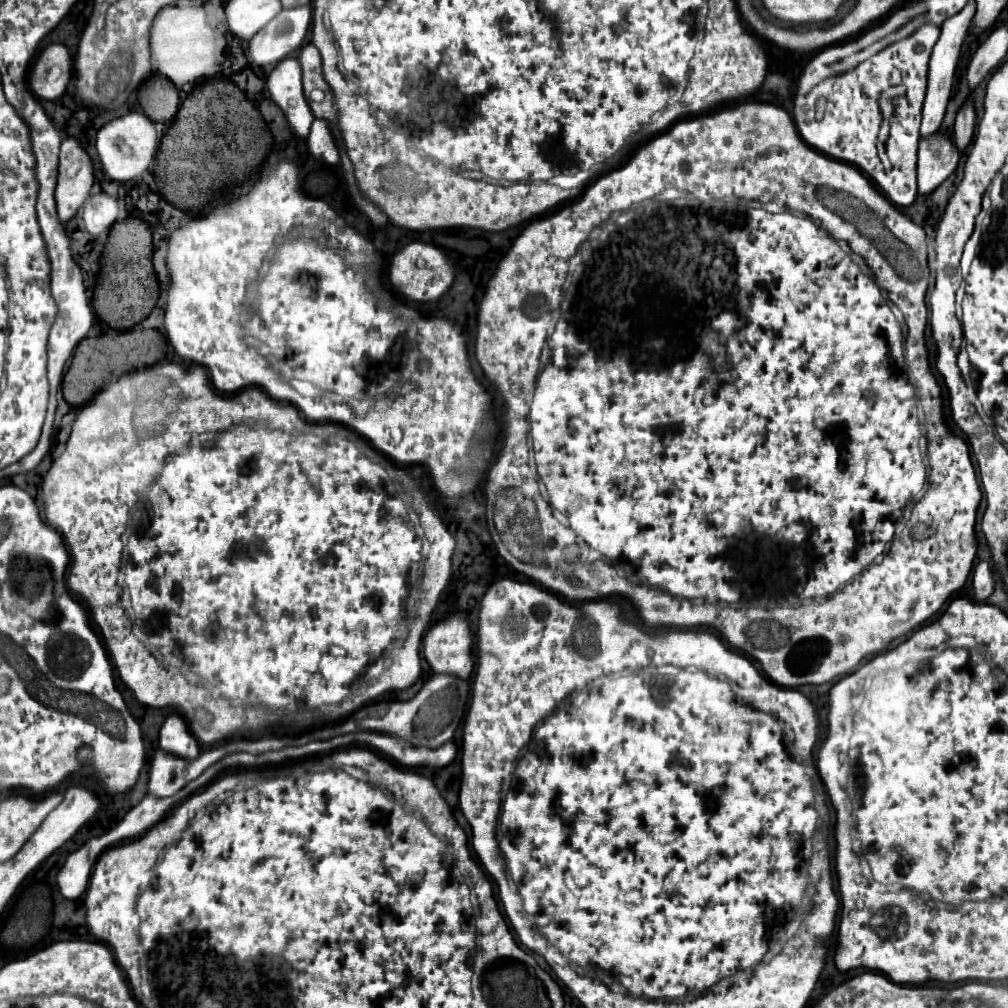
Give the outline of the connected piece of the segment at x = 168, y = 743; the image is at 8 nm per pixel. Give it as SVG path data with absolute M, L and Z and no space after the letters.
M169 715L159 731L159 747L179 759L197 759L199 755L199 743L191 739L191 733L187 727L183 727L183 719L179 715Z

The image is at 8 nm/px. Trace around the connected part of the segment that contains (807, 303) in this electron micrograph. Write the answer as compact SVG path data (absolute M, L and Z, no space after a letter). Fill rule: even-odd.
M739 103L739 105L731 105L731 107L723 107L723 109L719 109L719 111L713 111L713 113L711 113L711 115L701 115L701 117L695 117L695 119L689 119L689 121L679 121L679 123L675 123L675 125L673 125L673 127L671 127L671 129L669 129L669 131L665 131L665 133L661 133L661 135L657 135L657 137L655 137L655 139L651 139L651 141L649 141L649 143L645 143L645 145L643 145L643 147L639 147L639 149L637 149L637 151L635 151L635 155L633 155L633 157L631 157L631 159L629 159L629 161L627 161L627 163L625 163L625 165L623 165L623 167L619 167L619 169L615 169L615 171L611 171L611 173L605 173L605 175L601 175L601 177L599 177L599 179L597 179L597 181L593 181L593 183L591 183L591 185L589 185L589 187L587 187L587 189L585 189L585 193L583 193L583 195L581 195L581 197L579 197L579 199L575 199L575 201L571 201L571 203L565 203L565 205L561 205L561 207L559 207L559 209L557 209L557 211L549 211L549 213L547 213L547 215L541 215L541 217L539 217L539 219L535 219L535 221L531 221L531 223L529 223L529 225L527 225L527 229L525 229L525 231L523 231L523 233L521 233L521 235L519 235L519 237L517 237L517 241L515 241L515 243L513 243L513 247L511 247L511 249L509 249L509 253L507 253L507 255L505 255L505 259L503 259L503 261L501 261L501 263L499 263L499 267L497 267L497 273L495 273L495 275L493 275L493 277L491 277L491 281L489 281L489 285L487 285L487 291L485 291L485 297L483 297L483 301L481 301L481 307L479 307L479 317L477 317L477 323L479 323L479 327L477 327L477 339L475 339L475 357L477 357L477 361L479 361L479 365L481 365L481 369L483 369L483 373L485 373L485 377L487 377L487 381L489 381L489 383L491 383L491 385L493 385L493 387L495 387L495 389L497 389L497 393L499 393L499 397L501 397L501 401L503 401L503 413L501 413L501 423L503 423L503 433L501 433L501 439L499 439L499 441L501 441L501 451L499 451L499 453L497 453L497 457L495 457L495 461L493 461L493 463L491 463L491 467L489 467L489 471L487 471L487 481L485 481L485 497L487 497L487 523L489 523L489 531L491 531L491 537L493 537L493 543L495 543L495 547L497 547L497 551L499 551L499 555L501 555L501 557L503 557L503 559L505 559L505 561L507 561L507 563L511 563L511 565L513 565L513 567L515 567L515 569L517 569L517 571L519 571L519 573L523 573L523 575L527 575L527 577L531 577L531 579L533 579L533 581L537 581L537 583L539 583L539 585L543 585L543 587L545 587L545 589L549 589L549 591L555 591L555 593L557 593L557 595L561 595L561 597L565 597L565 599L567 599L567 601L593 601L593 599L599 599L599 597L611 597L611 595L623 595L623 597L627 597L627 599L629 599L629 601L631 601L631 603L633 603L633 605L635 605L635 607L637 607L637 611L639 611L639 615L641 615L641 617L643 617L643 621L645 621L645 623L647 623L647 625L653 625L653 627L655 627L655 625L665 625L665 627L685 627L685 629L691 629L691 627L713 627L713 629L717 629L717 631L719 631L719 633L721 633L721 635L723 635L723 637L725 637L725 639L727 639L727 641L729 641L729 643L731 643L731 645L733 645L733 647L737 647L737 649L739 649L739 651L743 651L743 653L747 653L747 655L749 655L749 657L753 657L753 659L757 659L757 661L759 661L759 663L761 663L761 667L763 667L763 671L765 671L765 673L767 673L767 675L769 675L769 677L771 677L771 679L773 679L773 681L775 681L775 683L777 683L777 685L781 685L781 687L799 687L799 685L821 685L821 683L829 683L829 681L833 681L833 679L837 679L837 677L841 677L841 675L847 675L847 673L851 673L851 671L853 671L853 669L855 669L855 667L857 667L857 665L859 665L859 663L861 663L861 661L863 661L863 659L865 659L865 657L867 657L867 655L873 655L873 653L879 653L879 651L883 651L883 649L885 649L885 647L887 647L887 645L889 645L889 643L891 643L891 641L893 641L893 639L897 639L897 637L901 637L901 635L905 635L905 633L909 633L909 631L913 631L913 629L915 629L915 627L919 627L919 625L923 625L923 623L927 623L927 621L929 621L929 619L931 619L931 617L933 617L933 615L935 615L935 613L937 613L937 611L939 611L939 609L941 609L941 607L943 607L943 603L945 603L945 601L947 601L947 599L949 599L949 595L951 595L951 593L955 593L955 591L959 591L959 589L961 589L961 587L963 587L963 583L965 583L965 581L967 581L967 575L969 575L969 571L971 571L971 567L973 567L973 559L975 559L975 553L977 553L977 539L975 539L975 513L977 513L977 507L979 507L979 503L981 503L981 491L979 491L979 485L977 485L977 477L975 477L975 469L973 469L973 465L971 465L971 457L969 457L969 449L967 449L967 445L965 445L965 441L963 441L963 439L961 439L961 437L957 437L957 435L953 435L953 433L951 433L951 431L949 431L949 429L947 429L947 425L945 425L945 421L943 421L943 413L941 413L941 389L939 389L939 385L937 385L937 379L935 379L935 375L933 375L933 373L931 373L931 369L929 369L929 357L927 357L927 347L925 347L925 325L927 325L927 307L925 307L925 293L927 293L927 285L929 285L929 269L927 269L927 237L925 237L925 231L923 231L923 229L921 229L921 227L919 227L919 225L915 225L915 223L913 223L913 221L911 221L911 219L909 219L909 217L907 217L907 215L903 215L903 213L899 213L899 211L897 211L897 209L895 209L895 207L893 207L893 205L891 205L891 203L889 203L889 201L887 201L887 199L885 199L885 197L883 197L883 195L881 195L881 193L879 193L879 191L875 191L875 189L873 189L873 185L871 185L871 183L869 183L869 179L865 179L865 175L863 175L863 173L861 173L861 171L859 171L859 169L855 169L855 167L853 167L853 165L847 165L847 163L841 163L841 161L837 161L837 159L831 159L831 157L827 157L827 155L823 155L823 153L819 153L819 151L815 151L815 149L811 149L811 147L809 147L809 145L807 145L807 143L805 143L805 141L803 141L803 139L801 139L801 137L799 137L799 133L797 133L797 127L795 127L795 123L793 123L793 119L791 119L791 115L789 115L789 113L787 113L787 111L785 111L785 109L781 109L781 107L775 107L775 105L769 105L769 103ZM819 191L833 191L833 193L845 193L845 195L849 195L849 197L855 197L855 199L859 199L859 201L863 201L863 203L865 203L865 205L867 205L867 207L871 207L871 211L873 211L873 213L875 213L875 215L877 215L877 217L879 217L879 219L881 219L881 221L883 221L883 225L885 225L885 227L887 227L887 229L889 229L889 231L891 231L891 233L893 233L893 237L895 237L895 239L899 239L899 241L901 241L901 243L905 243L905 245L907 245L907 249L909 249L909 251L911 251L911 257L913 257L913 265L911 265L911 275L909 275L909 279L905 279L905 277L903 277L903 273L899 273L899 271L897 271L897 269L895 269L895 267L893 267L893 265L891 265L891 263L889 263L889 259L887 259L887 257L885 257L885 255L883 255L883 253L881 253L881 251L879 251L879 249L877 249L877 247L875 247L875 245L873 245L873 241L871 241L871 239L867 239L867 237L865 237L865 235L863 235L863 233L859 233L859 231L857 231L857 227L855 227L855 225L853 225L853 223L847 223L847 221L845 221L845 219L843 219L843 217L841 217L841 215L839 215L839 213L837 213L837 211L835 211L835 209L831 209L831 207L827 207L827 205L825 205L825 203L823 203L823 201L821 201L821 199L819 199ZM734 195L735 195L735 197L736 197L736 198L737 198L737 199L738 199L738 200L739 200L739 201L731 201L731 203L723 203L723 201L722 201L722 200L724 200L724 198L725 198L725 197L727 197L727 196L734 196ZM744 199L749 199L749 201L751 201L751 199L753 199L753 201L759 201L759 203L767 203L767 201L773 201L773 203L779 203L779 205L785 205L785 207L789 207L789 209L791 209L791 211L793 211L793 213L803 213L803 215L809 215L809 217L811 217L811 219L817 219L817 221L819 221L819 223L821 223L821 227L823 227L823 229L821 229L821 227L817 227L817 225L813 225L813 221L811 221L811 219L807 219L807 217L797 217L797 215L791 215L791 213L777 213L777 215L773 215L773 213L767 213L767 211L765 211L765 209L763 209L763 207L747 207L747 205L745 205L745 203L741 203L741 200L744 200ZM831 235L835 235L835 239L843 239L843 241L847 241L847 243L849 243L849 247L851 247L851 251L853 251L853 253L857 253L857 255L861 255L861 257L863 257L863 259L865 259L865 263L867 263L867 265L869 265L869 269L871 269L871 273L873 273L873 275L875 275L875 277L877 277L877 283L875 283L875 281L873 281L873 277L871 277L871 275L869 275L869 273L867 273L867 271L865 271L865 269L861 269L861 267L859 267L859 265L857 265L857 263L853 263L853 259L851 259L851 257L849 257L849 255L847 255L847 253L845 253L845 251L843 251L843 249L841 249L841 247L839 247L839 245L837 245L837 241L835 241L835 239L831 239ZM924 433L925 433L925 437L927 437L927 459L929 459L929 466L928 466L928 462L927 462L927 460L926 460L926 456L925 456L925 454L924 454L924 453L921 453L921 450L920 450L920 448L919 448L919 437L921 437L921 436L923 436L923 435L924 435ZM505 487L519 487L519 489L521 489L521 491L523 491L523 493L525 493L525 495L529 495L529 497L531 497L531 499L535 499L535 503L537 503L537 513L539 513L539 521L541 521L541 535L543 535L543 545L545 545L545 563L543 563L543 565L535 565L535 563L521 563L521 561L519 561L519 559L515 559L515 557L513 557L513 555L511 555L511 553L509 553L509 551L507 551L507 549L505 549L505 545L503 545L503 541L501 541L501 539L499 539L499 533L497 533L497 531L495 531L495 527L493 527L493 523L491 523L491 505L493 505L493 501L495 501L495 499L493 499L493 497L495 497L495 495L499 495L499 491L501 491L501 489L505 489ZM906 521L907 521L907 525L905 525L905 531L903 531L903 537L901 537L901 539L899 539L899 537L897 537L897 539L895 539L895 543L893 543L893 545L891 545L891 549L889 549L889 551L887 551L887 553L885 553L885 557L883 557L883 551L885 551L885 547L887 547L887 543L889 543L889 541L891 541L891 539L893 539L893 535L895 535L895 525L897 525L897 523L906 523ZM579 543L583 543L583 547L587 547L587 557L585 557L585 553L583 553L583 551L581 551L581 549L579 549ZM741 591L743 591L743 595L749 595L749 597L751 597L751 599L755 599L755 601L759 601L759 599L761 599L761 597L767 597L767 599L771 599L771 601L781 601L781 599L789 599L789 597L797 597L797 599L795 599L795 601L785 601L785 603L781 603L781 605L777 605L777 607L757 607L757 605L749 605L749 603L745 603L745 601L743 601L743 603L742 603L742 599L743 599L743 597L741 597Z

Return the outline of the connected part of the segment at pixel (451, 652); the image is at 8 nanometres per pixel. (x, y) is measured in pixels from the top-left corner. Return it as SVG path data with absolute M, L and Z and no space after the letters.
M453 613L447 619L439 621L429 629L429 633L423 639L423 657L429 663L431 671L435 675L455 675L459 679L469 679L473 673L473 641L471 641L471 629L467 619L461 613Z

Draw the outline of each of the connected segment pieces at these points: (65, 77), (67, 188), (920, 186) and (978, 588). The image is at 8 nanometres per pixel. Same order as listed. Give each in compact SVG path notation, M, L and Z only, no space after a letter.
M49 45L29 71L29 89L35 97L53 101L61 97L73 77L73 57L65 45Z
M65 139L59 153L59 175L55 187L57 217L65 225L85 203L93 185L93 165L77 139Z
M931 135L931 139L919 141L919 153L917 153L917 193L919 195L931 195L957 167L959 153L955 151L953 143L945 135Z
M985 561L977 563L973 569L973 599L985 601L993 593L993 575Z

